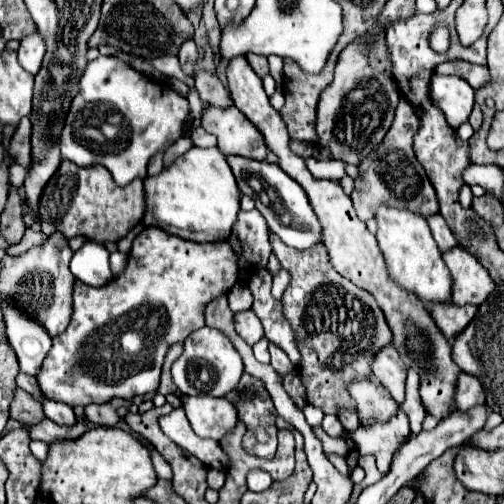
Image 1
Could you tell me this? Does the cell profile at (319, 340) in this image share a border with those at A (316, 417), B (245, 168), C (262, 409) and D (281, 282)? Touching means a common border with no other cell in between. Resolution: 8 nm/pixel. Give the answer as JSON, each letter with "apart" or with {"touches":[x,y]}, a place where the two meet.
{"A":{"touches":[317,406]},"B":{"touches":[301,249]},"C":"apart","D":{"touches":[290,280]}}

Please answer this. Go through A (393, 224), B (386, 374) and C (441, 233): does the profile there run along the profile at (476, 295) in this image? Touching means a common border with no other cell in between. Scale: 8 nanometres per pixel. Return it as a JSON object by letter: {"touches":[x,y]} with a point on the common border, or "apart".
{"A":{"touches":[451,275]},"B":"apart","C":{"touches":[450,248]}}

